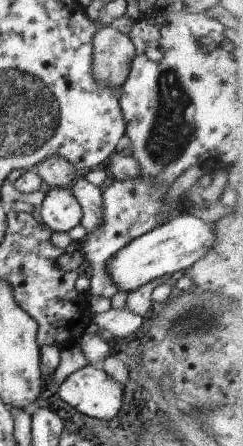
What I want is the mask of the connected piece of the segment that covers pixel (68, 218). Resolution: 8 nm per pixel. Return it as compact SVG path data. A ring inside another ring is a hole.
M69 187L45 189L45 195L38 206L40 218L50 231L66 233L79 224L81 208Z

